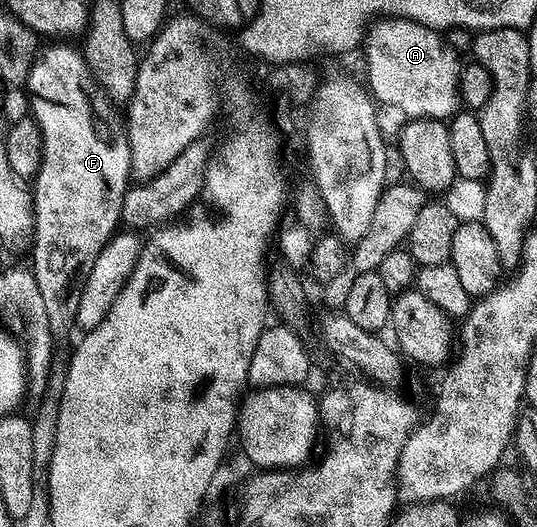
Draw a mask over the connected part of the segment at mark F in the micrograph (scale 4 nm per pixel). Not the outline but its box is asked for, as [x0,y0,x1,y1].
[27,44,131,340]

